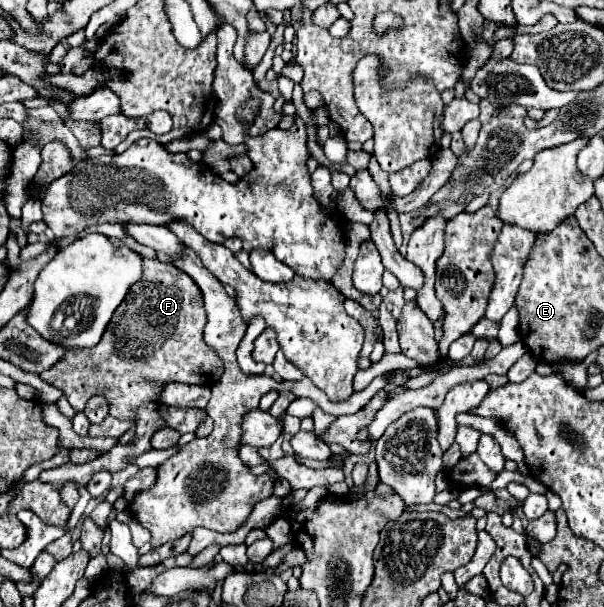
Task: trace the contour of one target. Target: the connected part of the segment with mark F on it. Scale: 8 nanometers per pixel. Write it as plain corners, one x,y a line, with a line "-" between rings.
142,257
142,279
134,283
134,287
130,287
126,301
118,305
118,311
114,311
114,319
110,319
110,327
106,327
100,343
84,351
66,349
64,357
54,367
40,373
40,377
50,385
62,389
76,411
84,411
84,405
92,395
102,395
108,399
112,417
128,419
134,423
138,405
158,403
156,397
160,393
162,383
216,383
220,379
220,375
224,373
224,365
220,357
210,351
210,347
204,343
204,325
204,299
194,281
170,263
160,263
158,259

